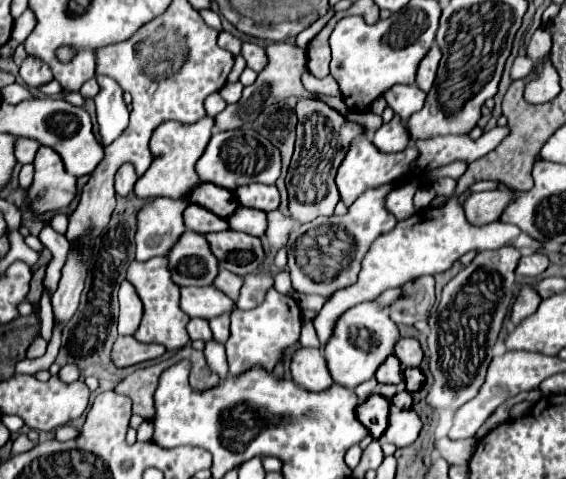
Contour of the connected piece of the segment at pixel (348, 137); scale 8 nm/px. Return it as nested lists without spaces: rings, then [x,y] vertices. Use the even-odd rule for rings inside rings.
[[[299,99],[297,103],[297,141],[293,161],[287,173],[287,191],[289,191],[289,211],[299,223],[311,223],[321,215],[333,215],[333,209],[339,201],[339,191],[335,185],[337,167],[349,151],[349,143],[361,137],[361,125],[347,121],[337,109],[325,105],[323,101]],[[319,135],[327,135],[327,143],[319,143]],[[321,145],[321,153],[319,153]]]

